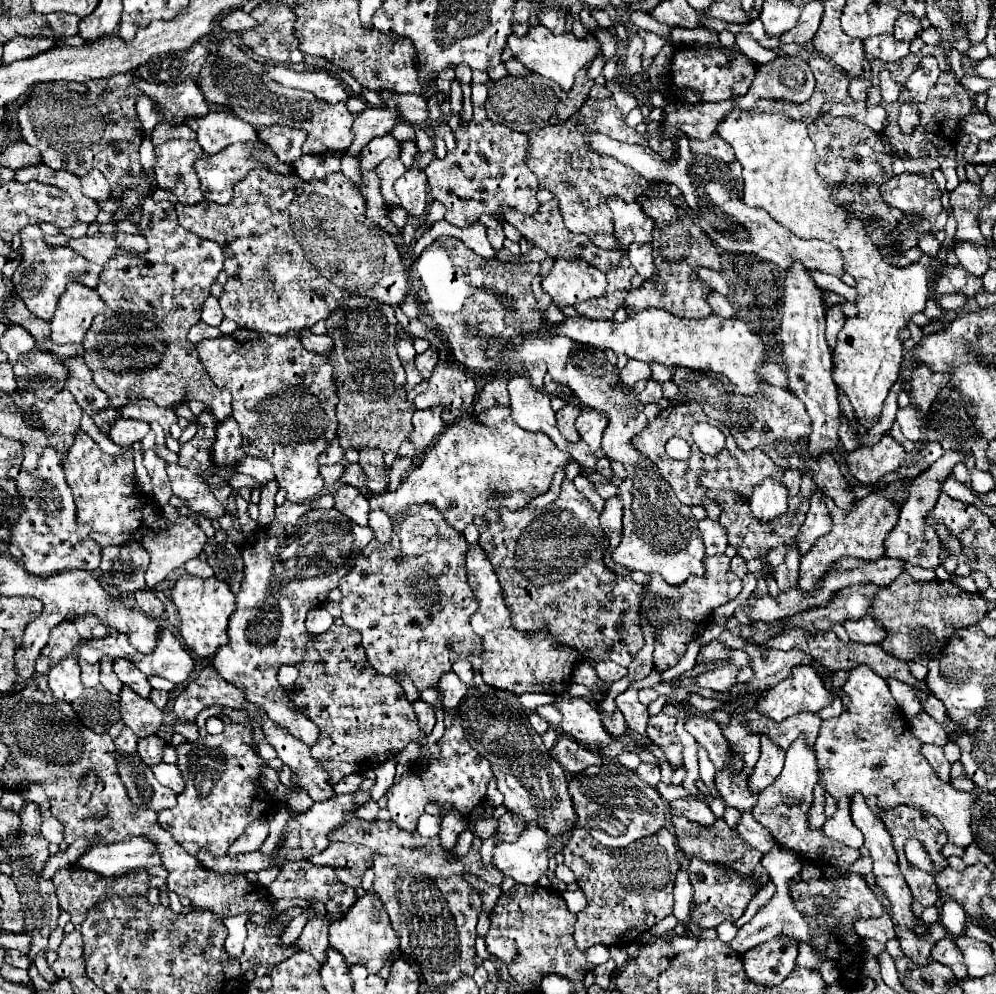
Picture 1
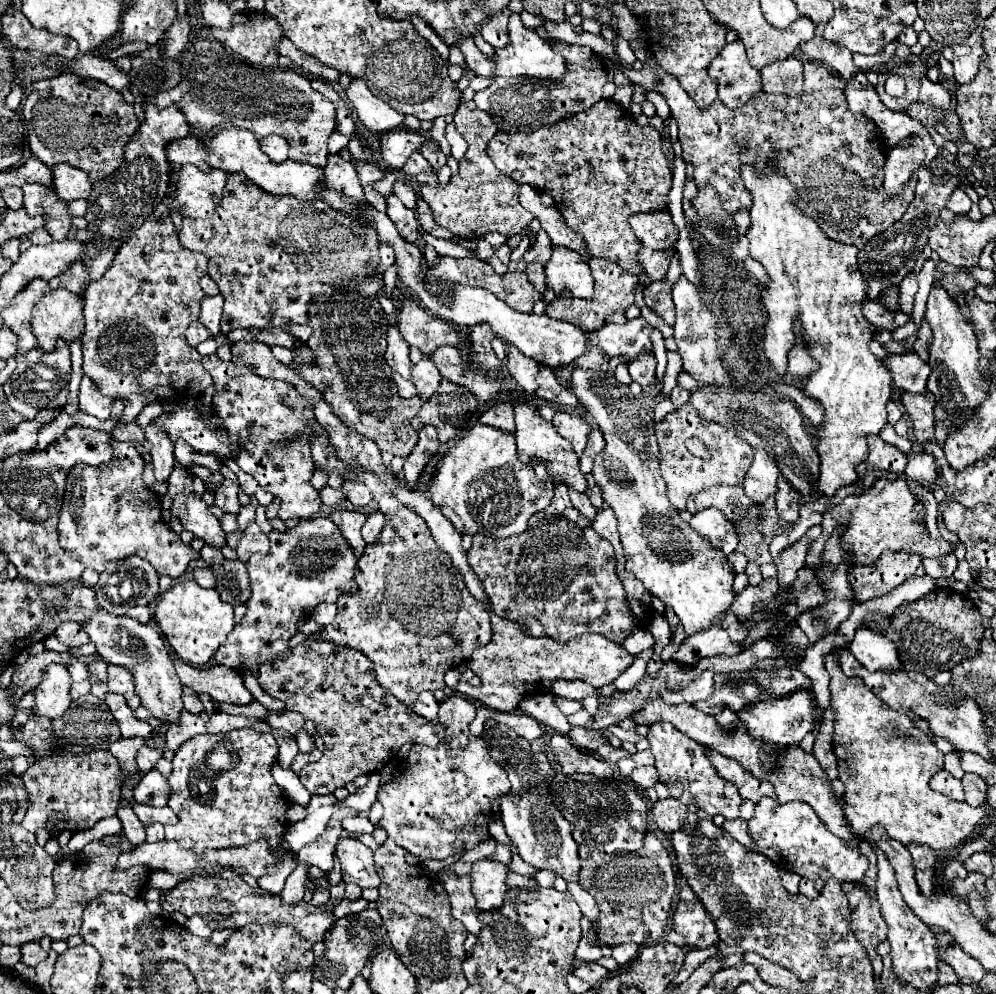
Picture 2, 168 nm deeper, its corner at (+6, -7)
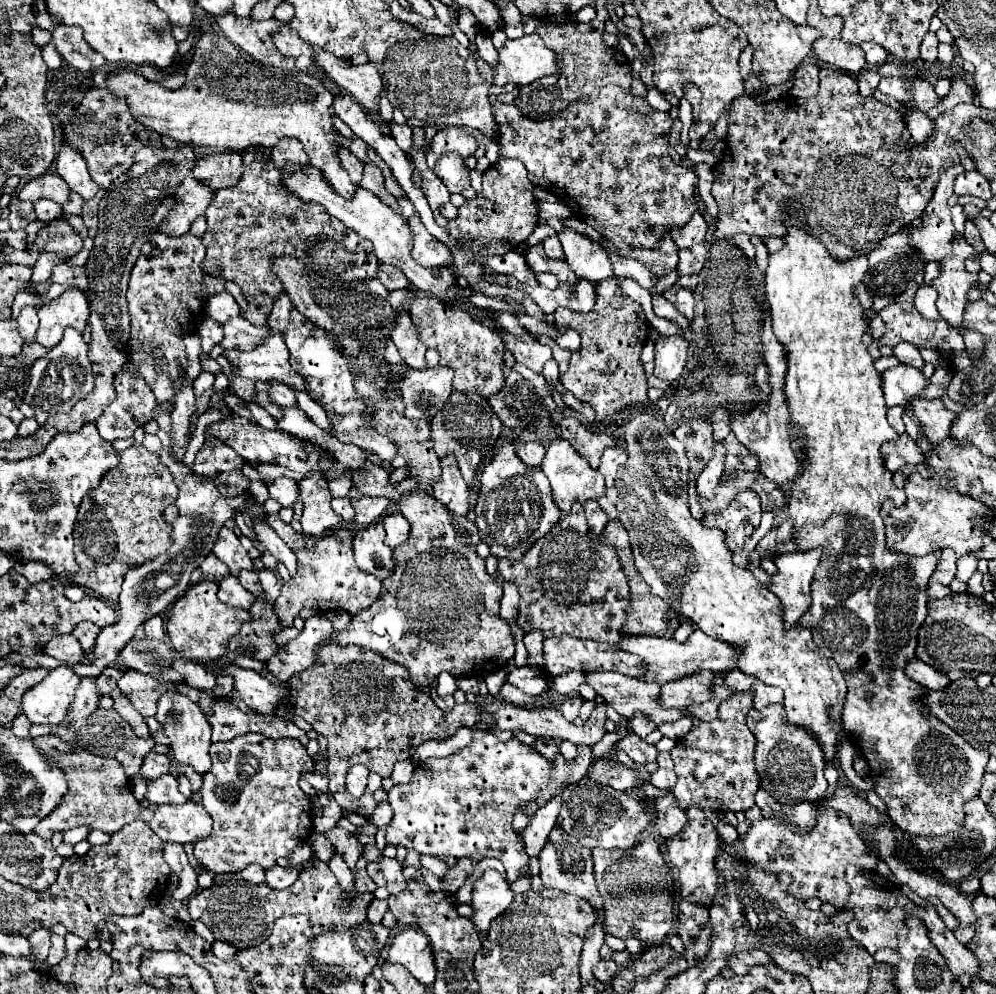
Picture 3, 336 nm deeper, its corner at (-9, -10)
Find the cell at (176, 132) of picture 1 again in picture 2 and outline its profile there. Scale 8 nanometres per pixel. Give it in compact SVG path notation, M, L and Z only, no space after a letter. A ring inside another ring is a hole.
M188 134L182 140L174 140L168 146L168 160L174 168L180 168L182 164L194 164L202 172L212 170L212 166L208 164L208 150L202 146L196 134Z

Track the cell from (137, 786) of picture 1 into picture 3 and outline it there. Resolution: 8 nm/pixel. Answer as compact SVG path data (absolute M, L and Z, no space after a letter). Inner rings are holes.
M191 801L185 805L157 805L155 817L151 819L151 829L161 841L175 841L175 843L193 843L195 839L203 839L211 831L211 817L203 813L203 809Z

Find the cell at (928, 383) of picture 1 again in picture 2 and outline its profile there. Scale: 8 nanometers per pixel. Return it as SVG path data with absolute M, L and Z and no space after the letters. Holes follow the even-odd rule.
M904 392L900 402L904 404L910 420L912 420L912 432L914 438L924 446L926 452L930 452L936 458L936 464L942 470L942 476L946 480L946 492L950 494L954 490L954 480L956 480L956 472L952 472L950 464L946 462L946 456L942 452L942 446L938 444L936 436L934 436L934 406L936 400L930 392L926 394L908 394Z

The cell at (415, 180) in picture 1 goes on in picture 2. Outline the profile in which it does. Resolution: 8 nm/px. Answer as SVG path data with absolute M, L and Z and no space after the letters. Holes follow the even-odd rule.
M394 194L386 202L388 202L386 214L396 224L400 236L404 236L404 240L408 242L416 242L418 240L418 220L416 220L414 210L406 208Z

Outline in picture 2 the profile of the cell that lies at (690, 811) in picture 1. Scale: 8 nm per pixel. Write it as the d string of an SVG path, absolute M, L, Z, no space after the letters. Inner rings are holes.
M664 798L664 800L654 802L650 814L652 814L652 820L654 820L656 828L660 832L670 834L670 832L680 830L682 818L686 814L686 806L676 798Z

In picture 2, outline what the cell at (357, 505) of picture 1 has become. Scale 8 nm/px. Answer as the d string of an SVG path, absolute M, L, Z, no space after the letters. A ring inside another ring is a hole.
M338 510L338 512L330 514L330 520L340 528L340 532L344 534L344 538L348 540L348 546L354 550L354 554L360 560L360 556L364 554L364 548L366 548L366 542L364 542L362 534L360 534L360 528L366 522L366 514Z

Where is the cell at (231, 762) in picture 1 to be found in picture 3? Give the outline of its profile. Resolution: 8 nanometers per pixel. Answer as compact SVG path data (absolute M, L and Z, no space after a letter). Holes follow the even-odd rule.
M247 733L227 743L211 743L209 755L213 765L203 775L201 789L191 795L191 801L203 805L213 819L211 833L193 843L193 853L201 865L215 873L241 871L253 863L261 865L263 869L271 869L277 865L279 857L287 857L299 843L307 841L313 827L311 803L309 797L299 789L297 781L301 773L313 771L313 759L297 739L267 739L259 733Z

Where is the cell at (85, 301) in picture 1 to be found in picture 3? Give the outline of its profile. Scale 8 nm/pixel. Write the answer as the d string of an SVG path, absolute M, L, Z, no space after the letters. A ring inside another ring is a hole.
M75 287L67 289L39 309L39 319L41 325L37 331L37 343L51 349L63 339L65 327L83 331L89 325L89 305L85 293Z

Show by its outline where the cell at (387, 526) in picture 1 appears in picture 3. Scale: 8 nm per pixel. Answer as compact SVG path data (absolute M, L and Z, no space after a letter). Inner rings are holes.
M393 513L393 515L385 517L383 519L383 525L385 525L385 531L387 531L385 543L389 547L397 547L397 545L401 545L401 543L407 541L411 527L409 527L407 519L401 513Z

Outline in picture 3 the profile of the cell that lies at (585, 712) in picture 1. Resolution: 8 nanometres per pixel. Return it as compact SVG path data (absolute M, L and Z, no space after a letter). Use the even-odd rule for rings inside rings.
M631 733L629 737L623 737L621 741L617 741L613 747L625 751L635 763L643 763L643 765L649 763L649 761L655 761L655 757L657 757L655 745L649 745L647 741L639 739L639 737L633 735L633 733Z

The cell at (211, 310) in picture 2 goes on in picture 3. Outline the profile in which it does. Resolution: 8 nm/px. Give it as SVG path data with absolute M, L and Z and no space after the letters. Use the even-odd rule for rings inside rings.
M219 293L219 295L213 295L209 297L207 301L207 315L211 319L215 319L217 323L227 323L231 317L237 317L239 315L239 305L237 301L233 299L233 295L229 293Z

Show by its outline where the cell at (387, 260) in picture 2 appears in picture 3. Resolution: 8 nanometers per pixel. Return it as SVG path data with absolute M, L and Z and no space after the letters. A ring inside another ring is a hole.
M387 263L379 265L377 277L379 277L379 281L381 281L389 291L403 289L403 287L409 285L409 281L407 281L407 277L403 275L403 271L399 271L399 267L395 267L395 265L387 265Z

